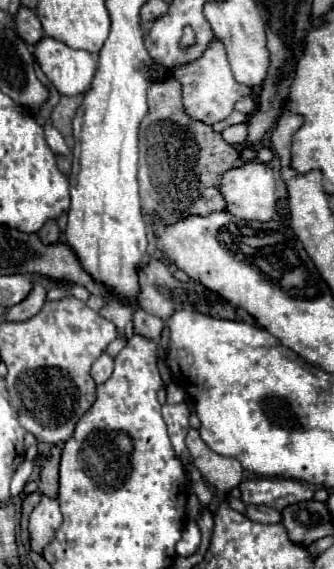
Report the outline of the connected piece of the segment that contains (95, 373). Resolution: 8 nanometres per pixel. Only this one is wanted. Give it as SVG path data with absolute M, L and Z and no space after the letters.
M104 352L104 354L92 364L90 376L94 378L96 384L104 384L104 382L112 376L112 370L114 370L114 360Z

